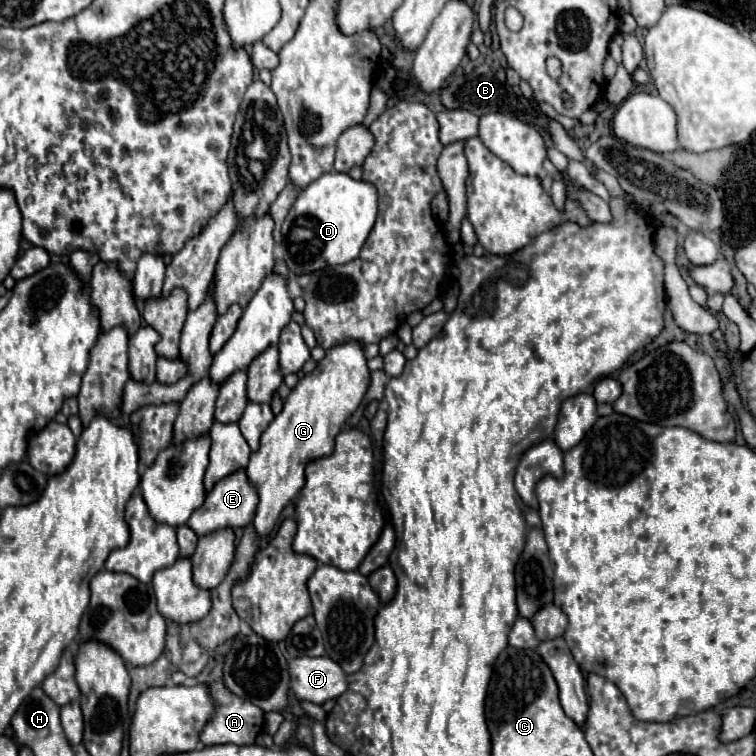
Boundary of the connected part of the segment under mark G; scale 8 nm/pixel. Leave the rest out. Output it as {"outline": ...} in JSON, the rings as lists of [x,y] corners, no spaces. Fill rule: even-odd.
{"outline":[[[354,339],[326,349],[326,355],[324,355],[322,361],[318,361],[316,369],[312,373],[306,373],[302,379],[298,379],[296,387],[286,397],[282,411],[274,417],[274,421],[262,433],[260,449],[250,455],[250,463],[246,467],[248,479],[256,485],[258,497],[260,497],[256,517],[254,517],[256,531],[260,531],[260,535],[268,535],[272,531],[276,519],[280,516],[280,511],[304,487],[304,467],[306,467],[306,463],[314,461],[314,459],[320,459],[320,457],[328,457],[334,451],[334,437],[340,433],[346,419],[360,405],[364,393],[368,391],[368,385],[370,385],[370,369],[368,369],[368,363],[366,363],[364,345],[360,341],[354,341]]]}

